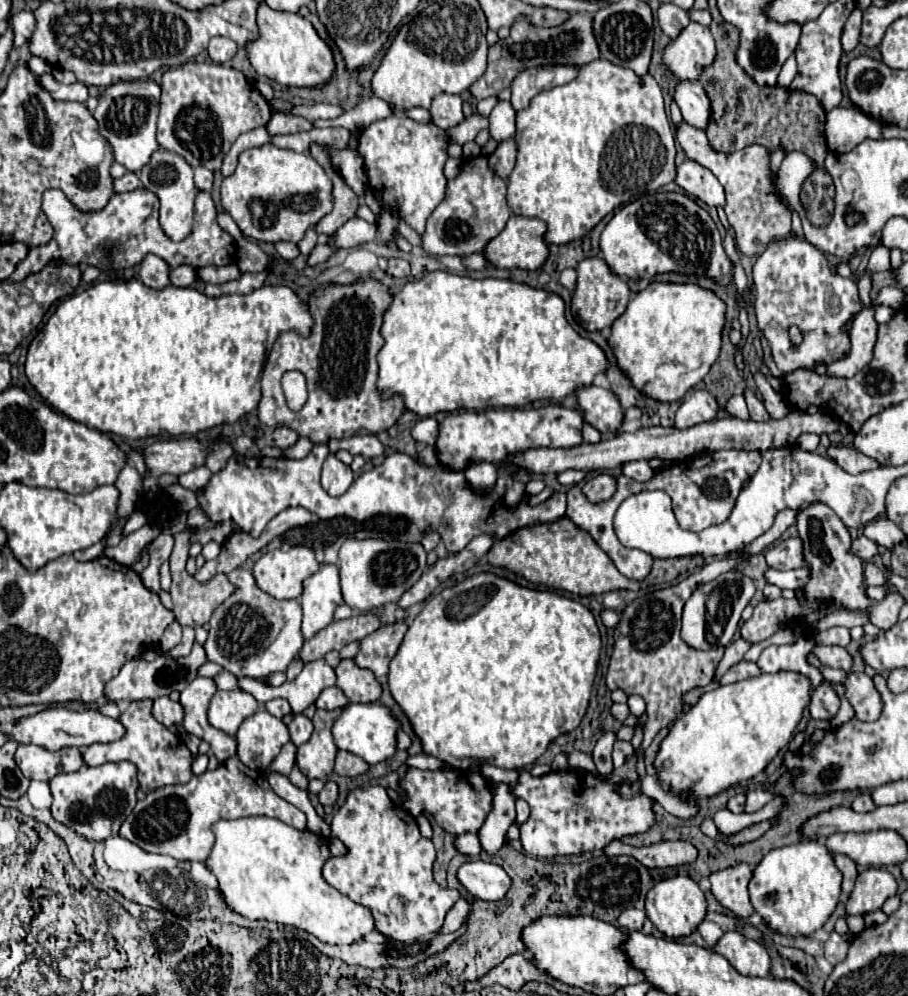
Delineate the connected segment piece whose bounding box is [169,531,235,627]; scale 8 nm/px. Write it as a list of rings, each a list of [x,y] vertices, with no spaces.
[[[179,531],[173,537],[175,537],[175,547],[173,547],[173,553],[169,557],[169,569],[171,569],[171,577],[173,577],[169,593],[171,593],[171,599],[173,599],[173,611],[175,611],[177,623],[181,627],[185,627],[185,625],[201,627],[201,625],[209,623],[213,611],[221,603],[225,603],[225,599],[229,599],[229,595],[233,595],[235,587],[233,587],[233,583],[229,583],[227,575],[223,575],[223,573],[217,573],[207,583],[199,583],[193,575],[189,575],[185,571],[185,561],[187,561],[187,553],[189,553],[189,537],[191,535],[187,531]]]

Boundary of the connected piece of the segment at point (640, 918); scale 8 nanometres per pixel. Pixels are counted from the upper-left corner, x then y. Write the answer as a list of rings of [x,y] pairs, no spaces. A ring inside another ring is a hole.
[[[627,909],[619,915],[619,925],[629,929],[629,931],[641,931],[643,923],[645,923],[645,911],[639,911],[639,909]]]

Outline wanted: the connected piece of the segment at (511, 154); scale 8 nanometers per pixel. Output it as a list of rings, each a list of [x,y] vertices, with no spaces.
[[[507,139],[501,145],[497,145],[497,149],[489,155],[489,165],[501,179],[507,179],[515,167],[515,157],[517,157],[517,143],[513,139]]]

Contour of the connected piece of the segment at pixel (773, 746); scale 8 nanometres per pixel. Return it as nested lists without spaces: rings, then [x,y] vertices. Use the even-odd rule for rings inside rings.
[[[779,671],[775,675],[761,673],[759,677],[721,685],[715,691],[703,693],[693,707],[689,707],[681,713],[679,719],[675,719],[667,737],[659,745],[653,761],[659,783],[665,783],[669,787],[669,793],[675,797],[689,793],[687,801],[701,801],[755,777],[767,767],[767,763],[779,753],[779,749],[789,743],[799,725],[803,709],[809,705],[809,699],[809,681],[793,671]]]

